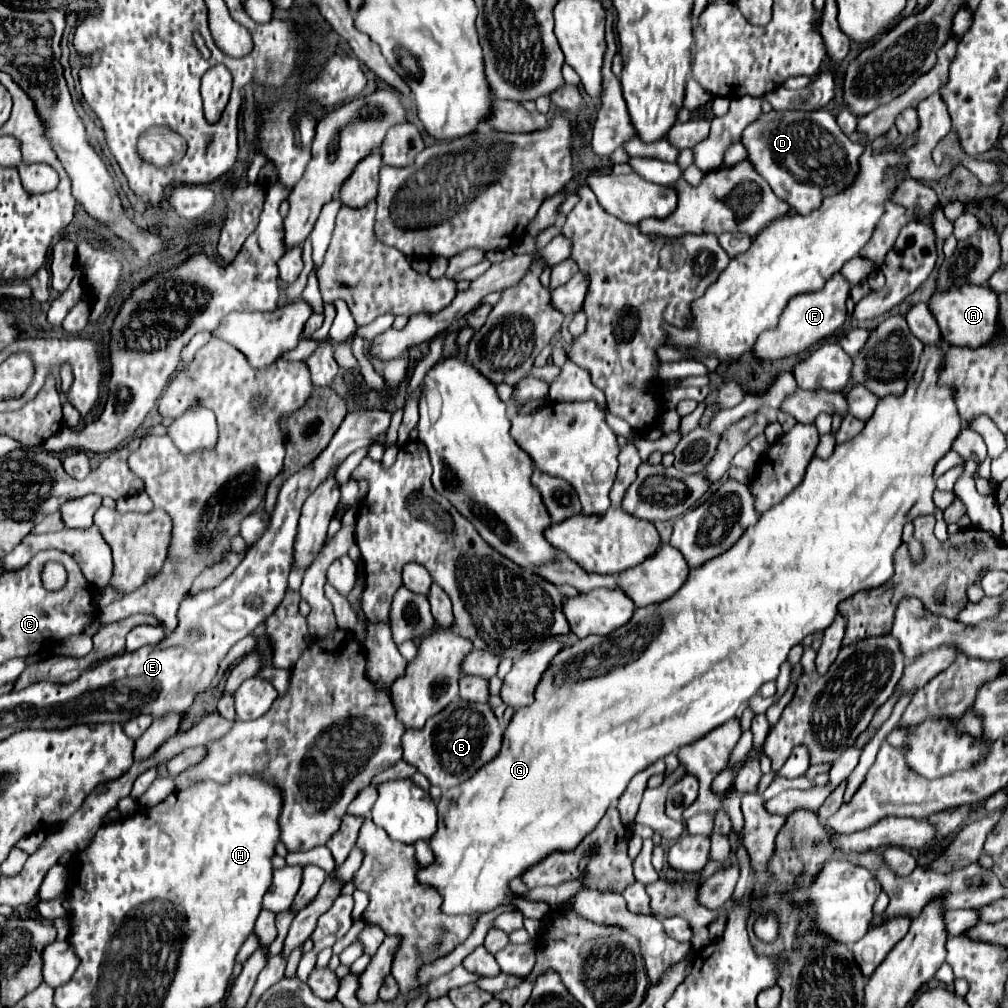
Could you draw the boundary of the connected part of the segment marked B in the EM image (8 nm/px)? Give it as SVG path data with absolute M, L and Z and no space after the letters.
M462 699L452 701L444 711L430 717L424 729L406 729L402 735L404 761L414 765L434 787L442 791L460 785L472 777L482 765L490 763L502 747L502 727L486 703L464 703Z

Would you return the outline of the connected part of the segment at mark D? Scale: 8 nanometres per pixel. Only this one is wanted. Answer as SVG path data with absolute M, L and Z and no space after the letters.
M772 109L770 113L760 113L760 117L742 131L742 145L748 151L748 161L752 163L754 171L760 173L768 181L768 185L772 187L778 199L786 201L800 215L810 213L816 205L820 205L824 197L846 189L856 177L858 157L864 151L860 149L860 145L852 143L838 129L836 119L826 109L818 109L818 111L776 111Z

